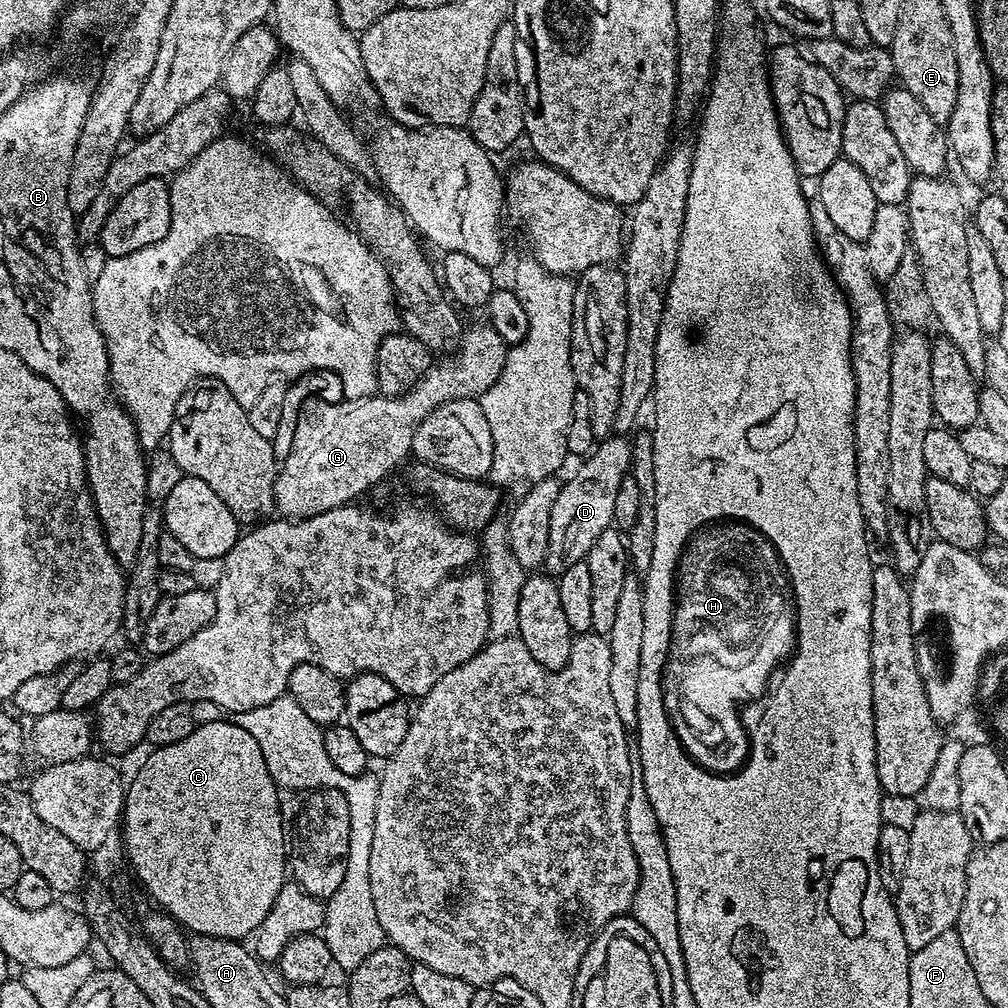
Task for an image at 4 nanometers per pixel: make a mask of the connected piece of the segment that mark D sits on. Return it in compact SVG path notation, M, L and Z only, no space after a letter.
M623 435L601 439L592 455L583 457L580 469L560 485L560 493L550 514L550 546L543 562L549 573L559 574L572 564L584 562L598 536L613 527L614 500L620 484L632 466L632 445Z

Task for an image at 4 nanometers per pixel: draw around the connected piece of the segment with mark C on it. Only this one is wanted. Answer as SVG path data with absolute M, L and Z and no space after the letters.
M231 719L212 720L209 724L204 722L197 723L195 730L190 734L190 738L184 738L182 742L176 742L174 746L162 746L161 748L152 748L149 751L148 761L141 766L136 772L136 777L133 778L132 784L127 785L124 793L124 810L122 813L122 832L124 828L124 848L128 851L128 864L131 875L134 877L135 883L140 884L146 891L152 895L151 903L159 906L168 915L172 916L180 925L181 929L187 930L189 933L198 936L213 936L214 938L222 938L223 940L234 940L237 942L243 941L243 936L251 937L259 928L260 923L270 914L270 908L274 906L274 900L278 898L278 892L282 890L282 886L286 883L286 836L284 840L284 816L280 813L280 796L275 782L272 780L270 770L266 766L266 758L262 758L262 746L258 746L258 742L254 742L254 738L250 738L250 734L246 734L246 730L242 730L242 726L232 723Z

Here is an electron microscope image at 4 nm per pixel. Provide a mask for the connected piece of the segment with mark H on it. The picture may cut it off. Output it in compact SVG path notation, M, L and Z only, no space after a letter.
M748 520L748 540L736 540L736 552L732 552L732 548L704 548L700 540L693 540L692 537L688 539L683 552L680 553L680 563L676 569L674 596L678 603L672 614L672 650L664 667L664 705L668 711L668 721L676 731L676 737L679 738L684 751L701 768L717 774L735 773L743 768L750 747L748 732L742 719L742 706L764 695L774 676L768 671L768 664L779 665L785 658L791 657L796 647L796 607L800 604L800 596L796 596L796 580L792 580L792 568L788 568L788 560L784 560L780 544L776 544L776 540L772 540L772 536L768 536L768 532L764 532L764 528L756 524L756 520Z

